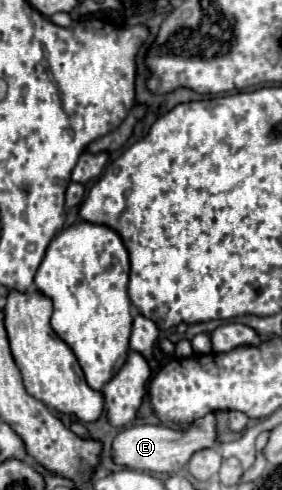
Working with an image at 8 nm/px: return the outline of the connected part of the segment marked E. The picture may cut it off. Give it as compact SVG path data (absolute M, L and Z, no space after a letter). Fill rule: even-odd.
M208 412L208 416L202 416L200 420L194 420L192 424L188 424L186 430L174 430L162 424L144 424L144 426L130 426L126 430L122 430L114 444L112 444L112 454L114 454L114 462L116 464L126 464L134 470L150 470L150 472L180 472L190 456L198 450L204 448L214 448L218 446L218 430L216 430L216 416L214 412Z

